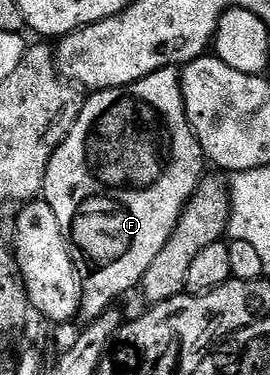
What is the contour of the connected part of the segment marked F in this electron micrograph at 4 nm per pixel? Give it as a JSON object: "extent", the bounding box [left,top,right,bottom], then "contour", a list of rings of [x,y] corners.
{"extent":[42,67,205,320],"contour":[[[166,67],[128,87],[86,96],[73,129],[49,161],[42,193],[53,213],[57,213],[79,275],[80,320],[101,317],[118,295],[140,286],[157,253],[177,229],[183,210],[205,175],[203,167],[205,156],[187,120],[181,75],[176,68]]]}

